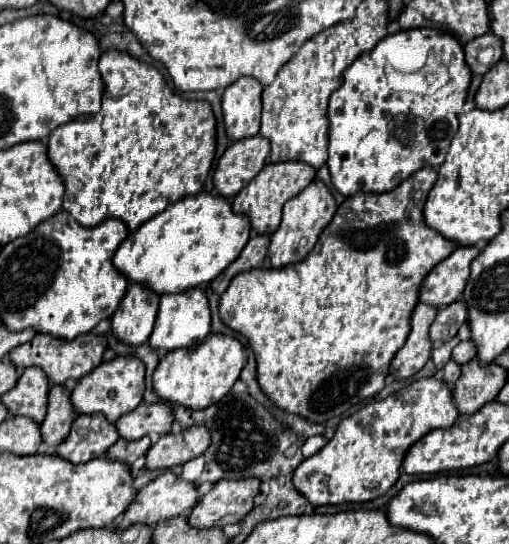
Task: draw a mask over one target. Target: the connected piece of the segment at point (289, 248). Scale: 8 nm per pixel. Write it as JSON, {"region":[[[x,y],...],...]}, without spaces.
{"region":[[[313,181],[311,185],[305,187],[305,191],[291,197],[283,207],[283,221],[281,221],[279,229],[271,237],[271,245],[269,245],[271,265],[285,267],[289,263],[303,261],[307,257],[307,253],[315,247],[321,231],[327,227],[327,223],[331,223],[335,211],[337,211],[337,203],[335,203],[329,187],[323,181]]]}

